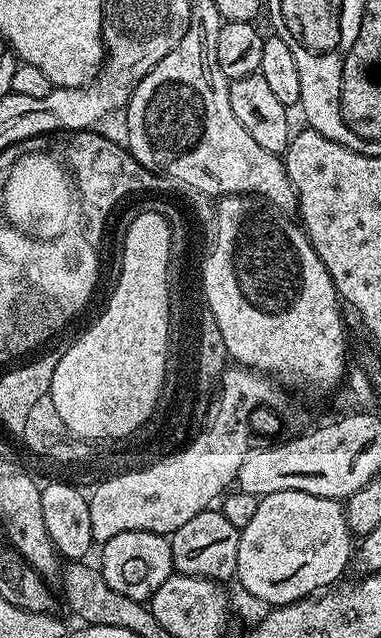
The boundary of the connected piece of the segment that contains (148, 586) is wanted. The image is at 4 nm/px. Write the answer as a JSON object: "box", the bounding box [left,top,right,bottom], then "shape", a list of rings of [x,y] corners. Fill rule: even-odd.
{"box":[100,532,174,602],"shape":[[[124,532],[115,534],[115,538],[104,541],[100,545],[101,576],[119,594],[127,594],[127,598],[135,598],[142,602],[148,601],[150,596],[167,582],[167,578],[174,575],[171,546],[165,536],[154,532]]]}

